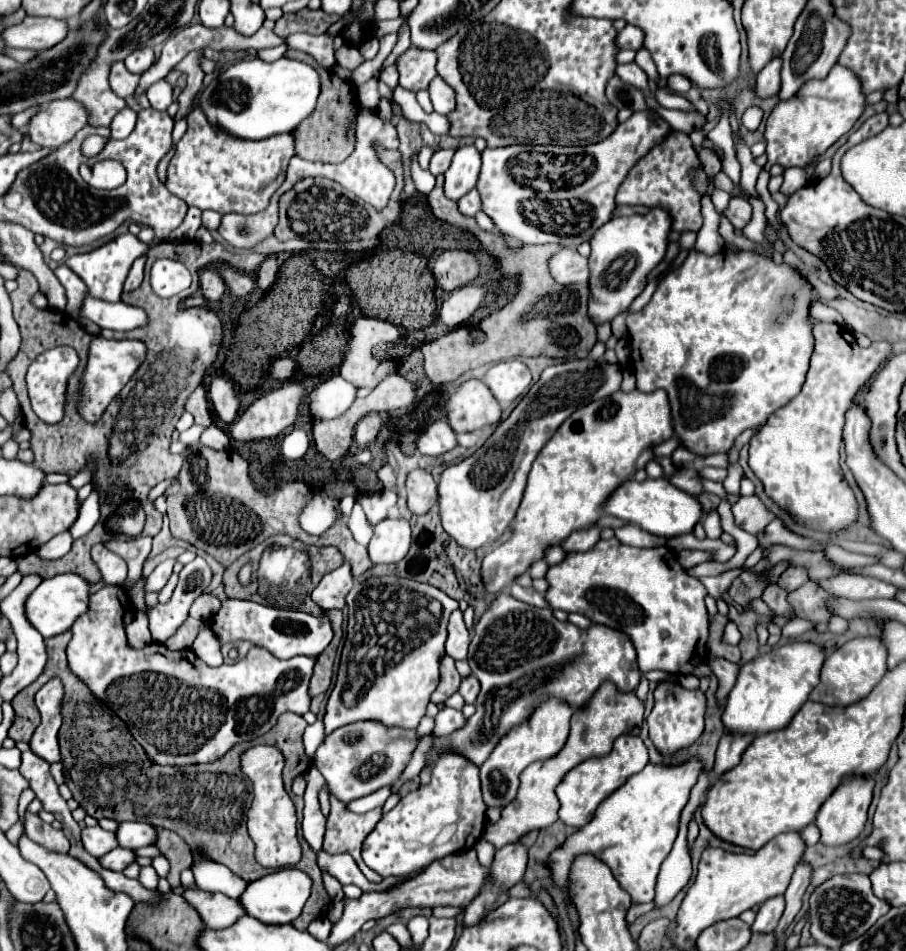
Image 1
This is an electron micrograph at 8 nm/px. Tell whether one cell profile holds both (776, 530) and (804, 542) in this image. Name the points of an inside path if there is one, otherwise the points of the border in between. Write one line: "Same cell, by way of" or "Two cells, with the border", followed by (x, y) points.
Same cell, by way of (789, 538)

